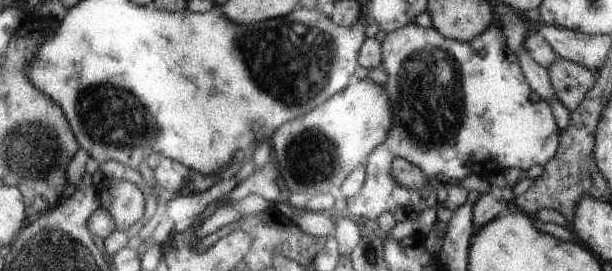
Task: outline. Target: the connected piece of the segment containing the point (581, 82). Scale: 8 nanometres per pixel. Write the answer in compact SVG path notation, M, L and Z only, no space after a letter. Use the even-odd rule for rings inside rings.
M559 57L548 67L547 73L557 101L569 112L579 105L595 81L594 71Z

